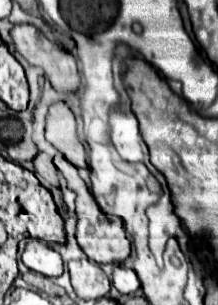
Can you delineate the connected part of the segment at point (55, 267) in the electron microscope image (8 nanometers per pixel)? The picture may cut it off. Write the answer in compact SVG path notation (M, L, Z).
M57 250L53 252L23 252L23 262L29 270L39 272L43 276L61 276L63 260Z

